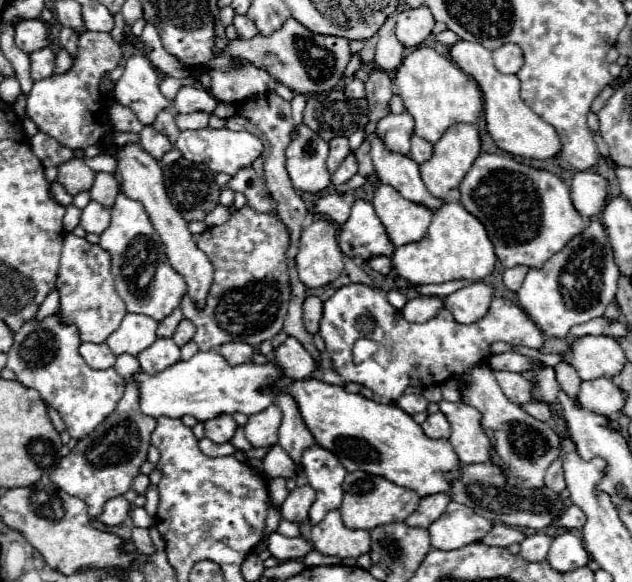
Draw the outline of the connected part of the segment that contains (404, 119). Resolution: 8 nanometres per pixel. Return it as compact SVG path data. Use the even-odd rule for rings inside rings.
M388 114L376 124L376 134L384 140L384 146L390 152L408 154L410 152L410 136L414 132L414 118L404 114Z

